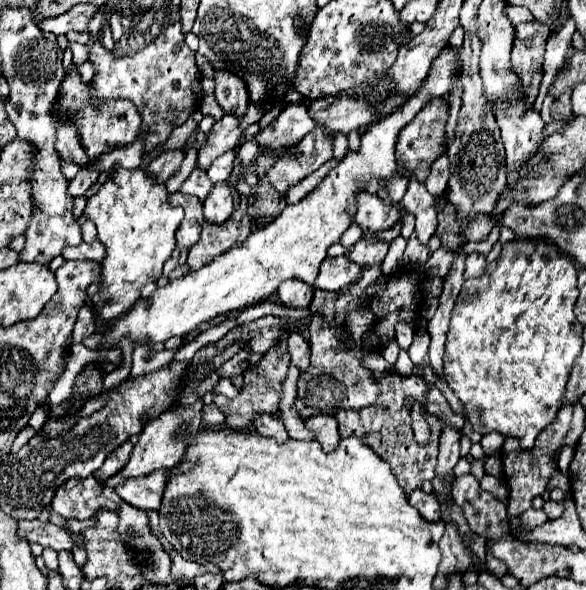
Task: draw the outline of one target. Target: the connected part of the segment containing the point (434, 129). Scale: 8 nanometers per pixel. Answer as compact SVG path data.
M449 96L433 98L397 136L395 158L397 174L415 176L419 182L425 182L431 170L431 164L445 154L445 124L449 118Z

